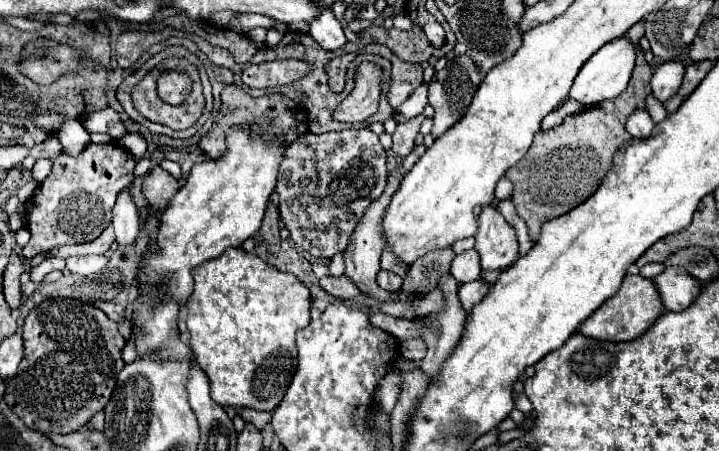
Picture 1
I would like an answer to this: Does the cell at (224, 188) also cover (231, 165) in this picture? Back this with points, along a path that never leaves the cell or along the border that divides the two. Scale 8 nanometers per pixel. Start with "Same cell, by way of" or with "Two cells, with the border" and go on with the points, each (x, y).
Same cell, by way of (226, 179)

